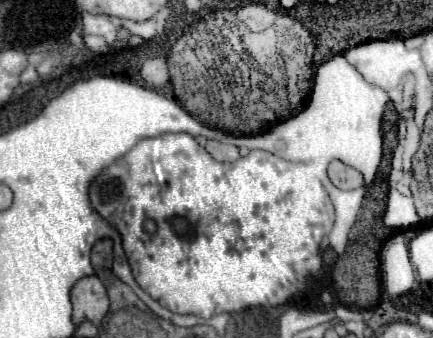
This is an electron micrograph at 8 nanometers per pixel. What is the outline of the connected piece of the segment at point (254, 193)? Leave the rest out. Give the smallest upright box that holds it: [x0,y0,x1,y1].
[90,133,334,319]

